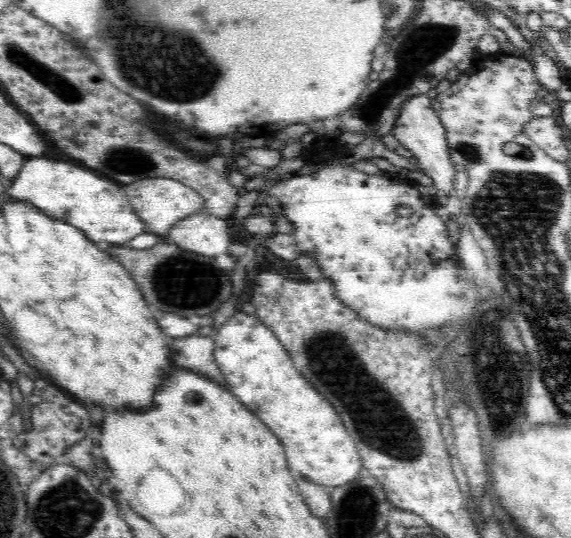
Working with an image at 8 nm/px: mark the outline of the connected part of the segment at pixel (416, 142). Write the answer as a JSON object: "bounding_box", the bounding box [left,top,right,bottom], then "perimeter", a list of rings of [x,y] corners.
{"bounding_box":[391,93,458,196],"perimeter":[[[425,93],[409,98],[409,101],[401,106],[401,114],[397,116],[397,122],[391,131],[400,144],[409,149],[412,156],[417,158],[417,165],[432,178],[434,186],[440,190],[442,196],[456,191],[455,174],[457,174],[458,168],[449,155],[445,127],[432,107],[431,98],[427,97]]]}

